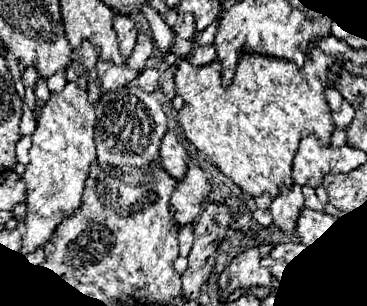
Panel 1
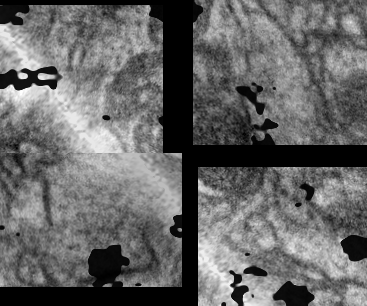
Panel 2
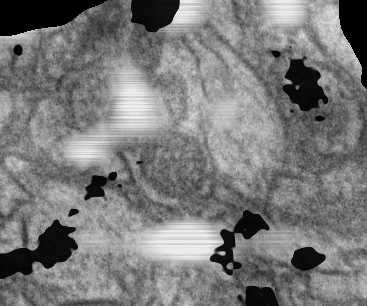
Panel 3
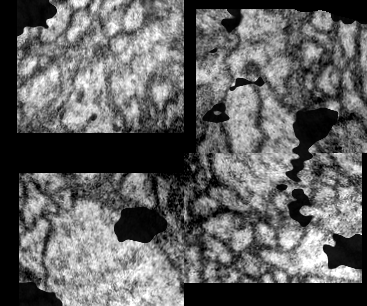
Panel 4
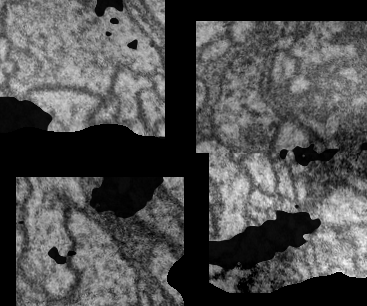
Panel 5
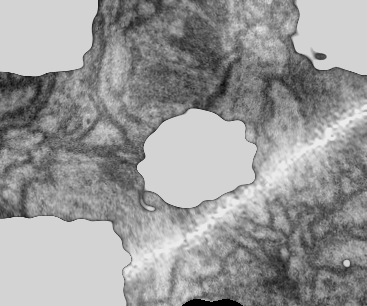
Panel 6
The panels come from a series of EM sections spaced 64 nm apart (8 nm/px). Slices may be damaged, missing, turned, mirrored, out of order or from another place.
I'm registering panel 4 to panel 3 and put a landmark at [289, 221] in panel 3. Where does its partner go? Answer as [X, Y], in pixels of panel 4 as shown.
[292, 226]

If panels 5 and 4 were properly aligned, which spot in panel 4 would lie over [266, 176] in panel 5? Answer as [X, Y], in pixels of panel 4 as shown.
[241, 232]

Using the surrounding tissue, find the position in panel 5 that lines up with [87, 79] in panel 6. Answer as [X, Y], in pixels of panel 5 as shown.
[259, 86]

